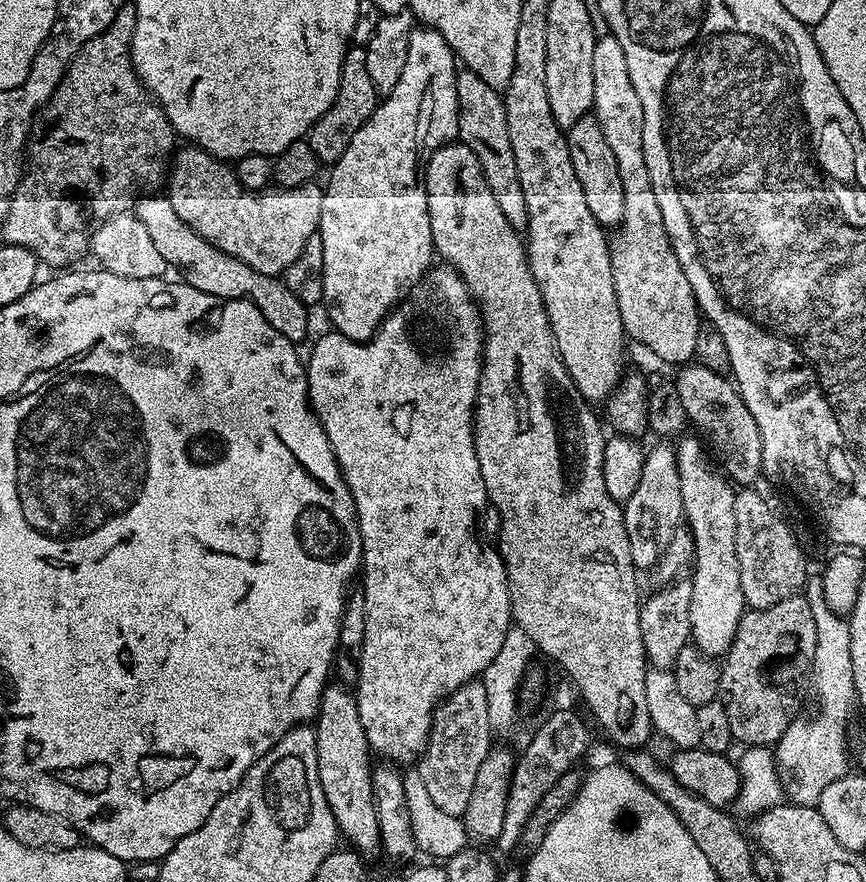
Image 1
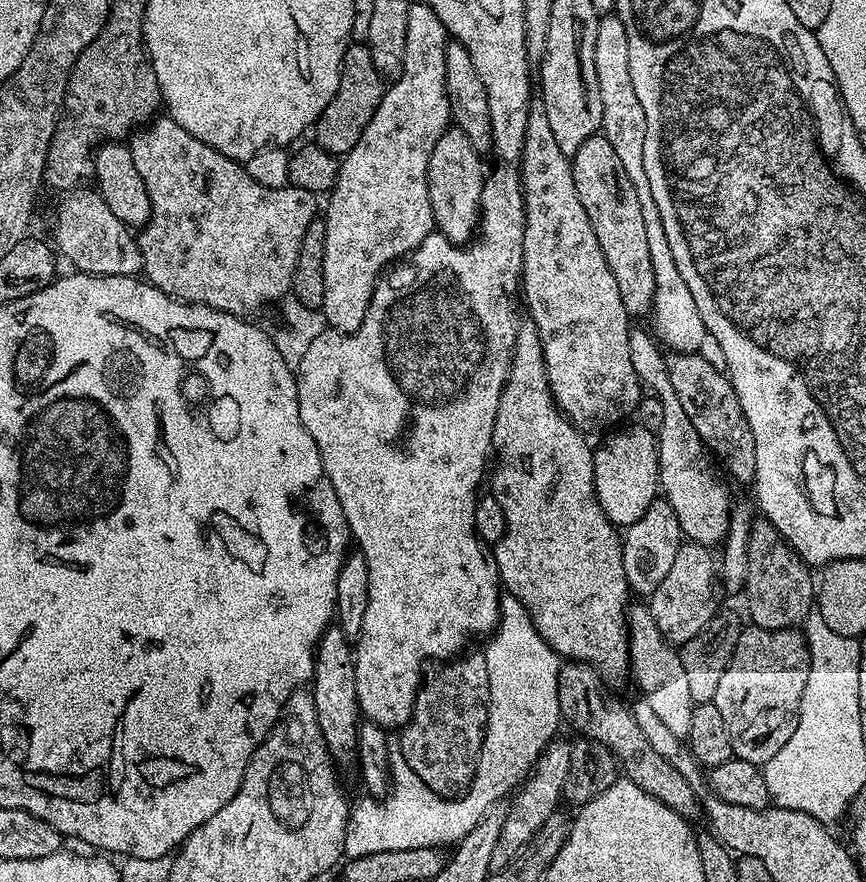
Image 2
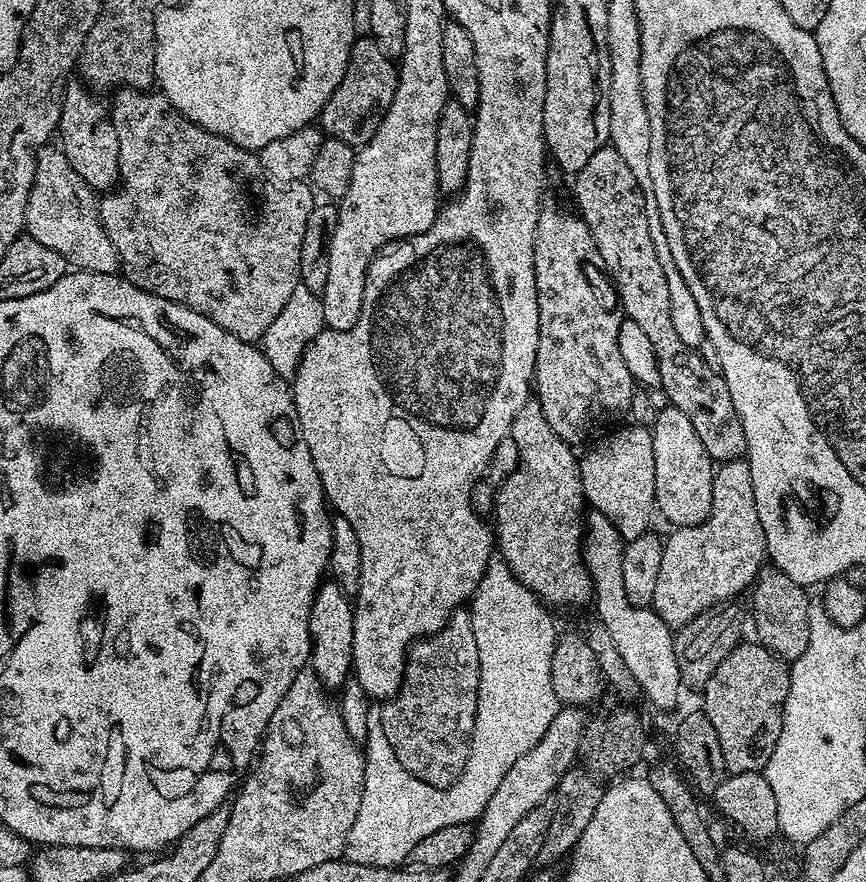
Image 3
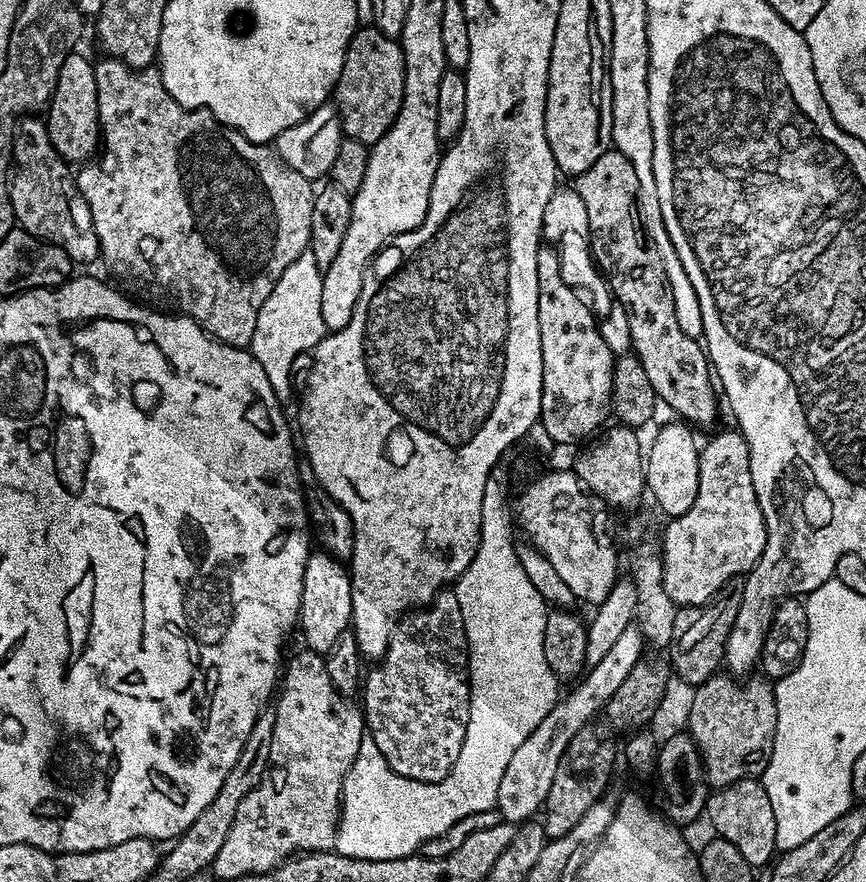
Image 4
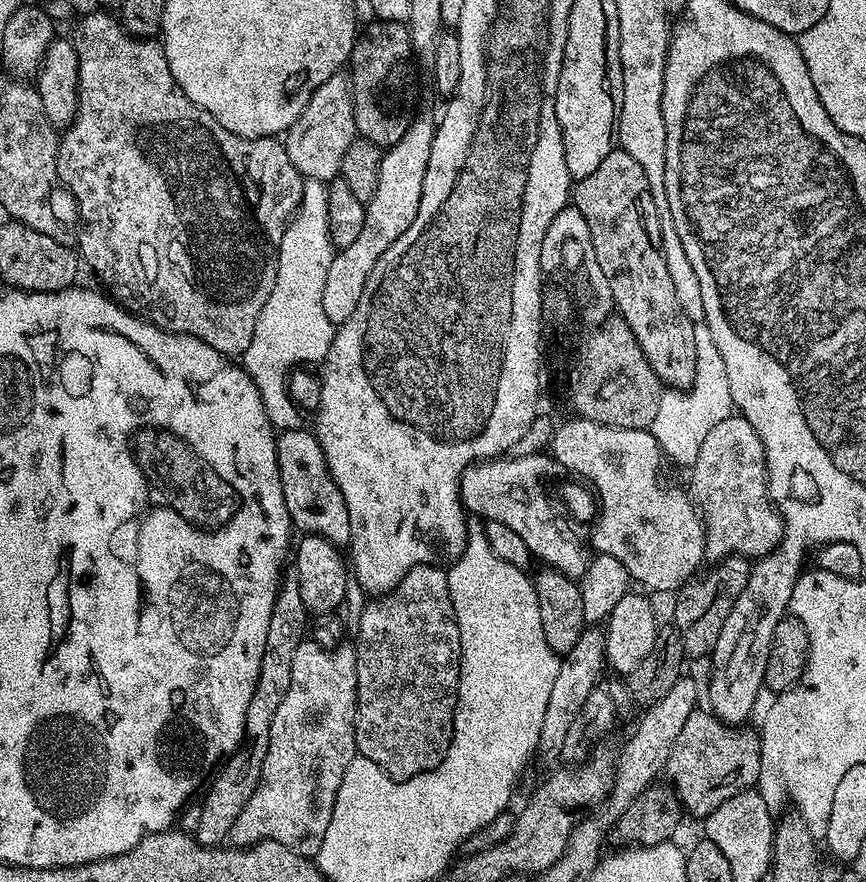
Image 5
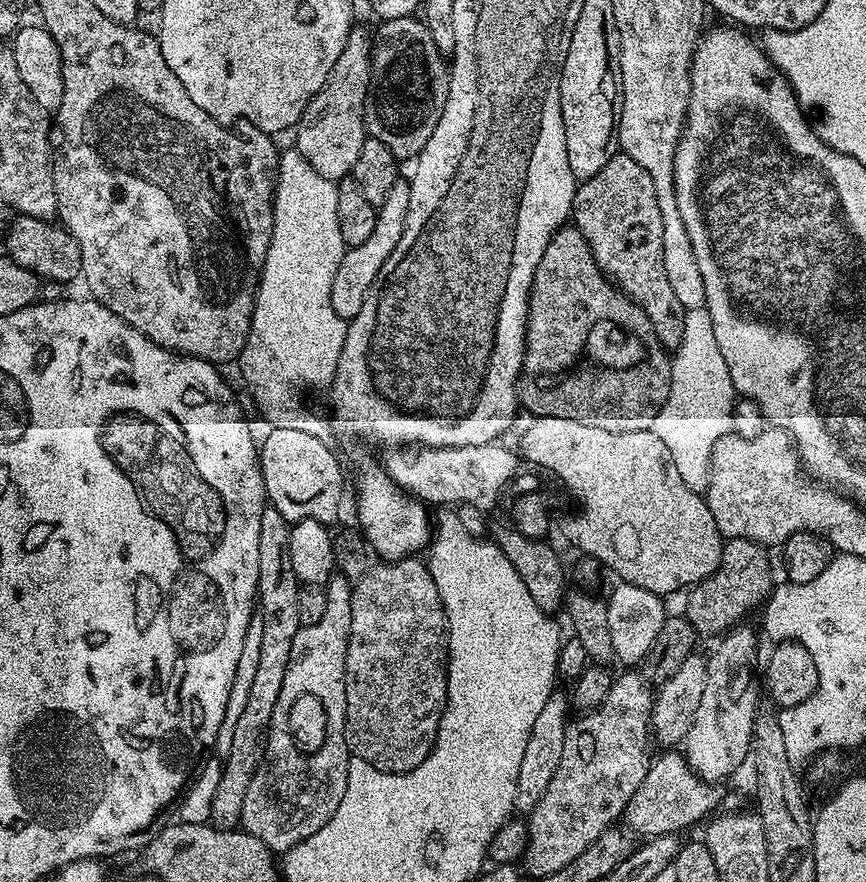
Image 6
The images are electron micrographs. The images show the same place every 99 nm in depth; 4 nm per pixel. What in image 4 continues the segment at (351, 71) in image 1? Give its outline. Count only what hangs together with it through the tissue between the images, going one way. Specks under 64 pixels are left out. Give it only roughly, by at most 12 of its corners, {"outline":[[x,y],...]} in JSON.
{"outline":[[350,38],[334,107],[349,140],[390,130],[404,97],[399,39]]}

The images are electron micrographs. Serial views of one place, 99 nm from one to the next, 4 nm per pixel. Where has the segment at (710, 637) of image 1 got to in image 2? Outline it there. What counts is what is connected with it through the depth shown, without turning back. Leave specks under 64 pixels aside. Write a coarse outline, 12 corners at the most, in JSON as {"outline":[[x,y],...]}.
{"outline":[[651,331],[630,362],[662,402],[659,491],[691,543],[727,537],[734,500],[670,386]]}

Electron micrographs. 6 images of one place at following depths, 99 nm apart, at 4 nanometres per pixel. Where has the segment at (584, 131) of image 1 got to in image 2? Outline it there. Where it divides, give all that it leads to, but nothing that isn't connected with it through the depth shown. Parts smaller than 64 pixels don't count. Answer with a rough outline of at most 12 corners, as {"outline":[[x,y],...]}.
{"outline":[[586,138],[570,159],[629,317],[656,283],[642,202],[614,146]]}

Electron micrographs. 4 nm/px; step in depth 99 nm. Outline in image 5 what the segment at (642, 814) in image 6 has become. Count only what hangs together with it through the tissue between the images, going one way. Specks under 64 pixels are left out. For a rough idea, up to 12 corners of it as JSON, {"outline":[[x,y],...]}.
{"outline":[[692,712],[666,776],[706,817],[757,787],[760,737]]}

